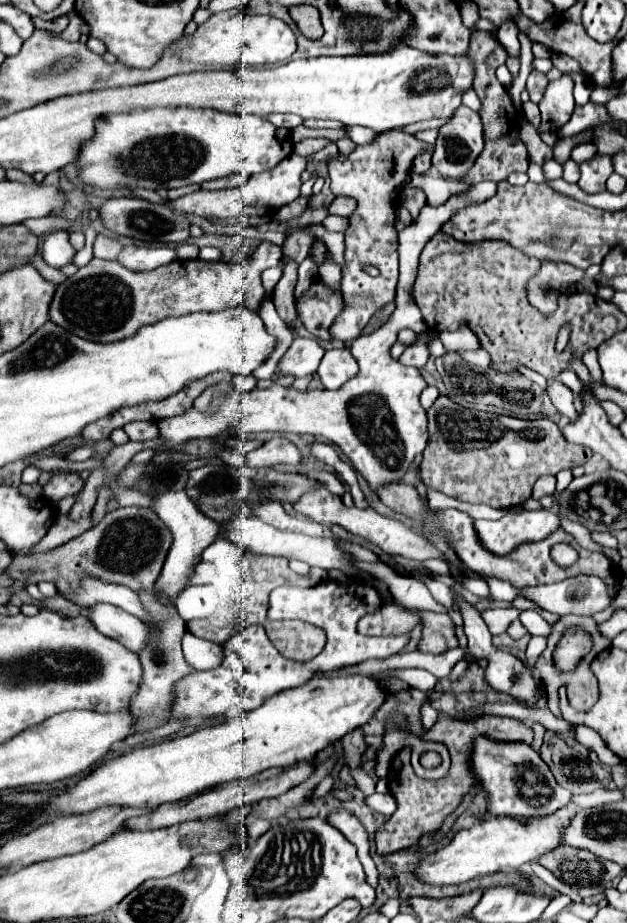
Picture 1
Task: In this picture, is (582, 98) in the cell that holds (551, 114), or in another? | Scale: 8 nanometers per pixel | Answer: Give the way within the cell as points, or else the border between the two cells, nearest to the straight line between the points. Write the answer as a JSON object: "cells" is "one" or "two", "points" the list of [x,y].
{"cells":"two","points":[[571,74],[572,79],[574,79],[575,81],[575,87],[573,92],[575,106]]}

